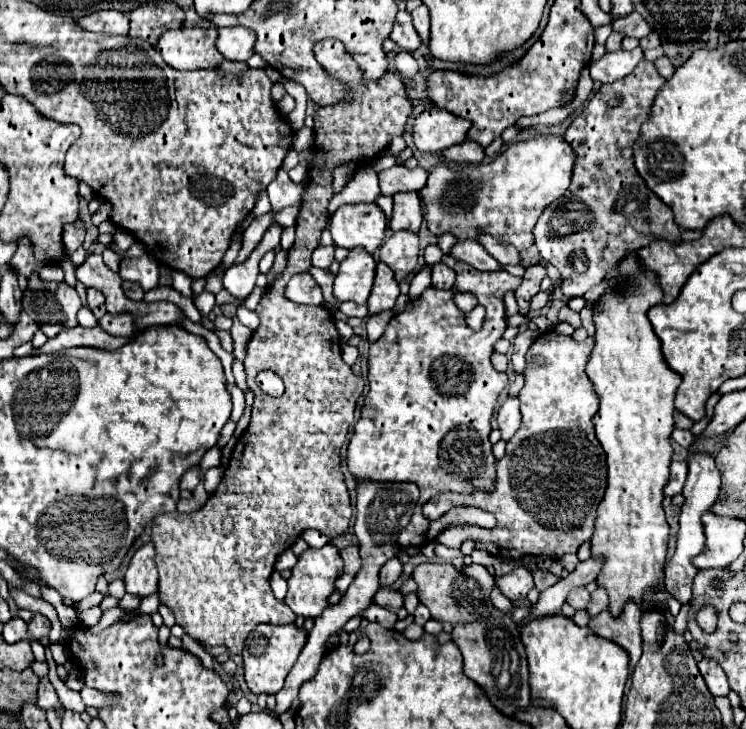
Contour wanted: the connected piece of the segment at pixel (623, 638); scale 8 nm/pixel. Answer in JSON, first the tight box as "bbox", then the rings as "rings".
{"bbox":[589,600,641,670],"rings":[[[629,600],[625,602],[625,608],[619,616],[613,616],[609,610],[603,610],[601,614],[593,616],[589,622],[589,628],[607,640],[613,640],[621,644],[631,658],[631,670],[635,668],[639,656],[641,656],[641,628],[639,628],[641,610],[639,606]]]}

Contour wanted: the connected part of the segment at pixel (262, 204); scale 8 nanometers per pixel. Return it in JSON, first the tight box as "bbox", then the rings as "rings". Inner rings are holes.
{"bbox":[253,191,271,217],"rings":[[[263,191],[258,194],[258,197],[255,201],[255,206],[253,208],[253,214],[255,217],[266,214],[271,210],[271,205],[267,196],[266,191]]]}

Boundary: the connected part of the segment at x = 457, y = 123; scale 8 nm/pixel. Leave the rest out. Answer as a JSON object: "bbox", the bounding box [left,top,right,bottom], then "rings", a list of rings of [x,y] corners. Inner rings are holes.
{"bbox":[411,108,469,152],"rings":[[[429,108],[415,118],[411,136],[421,152],[439,152],[463,142],[469,130],[469,120],[457,118],[443,108]]]}

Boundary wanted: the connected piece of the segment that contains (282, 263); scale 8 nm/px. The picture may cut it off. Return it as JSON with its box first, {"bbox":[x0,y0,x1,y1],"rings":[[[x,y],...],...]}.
{"bbox":[266,249,288,287],"rings":[[[283,249],[276,253],[273,266],[270,271],[266,274],[268,287],[271,286],[271,284],[281,275],[281,273],[285,269],[287,263],[287,255],[288,252]]]}

